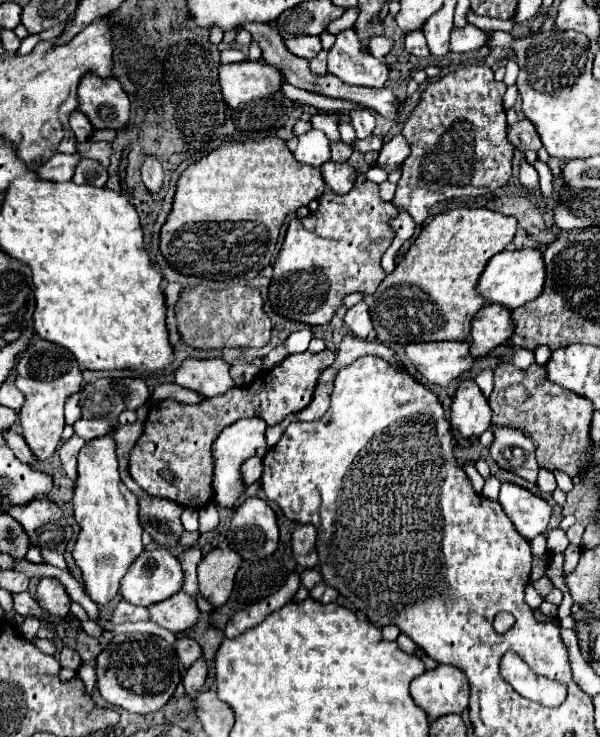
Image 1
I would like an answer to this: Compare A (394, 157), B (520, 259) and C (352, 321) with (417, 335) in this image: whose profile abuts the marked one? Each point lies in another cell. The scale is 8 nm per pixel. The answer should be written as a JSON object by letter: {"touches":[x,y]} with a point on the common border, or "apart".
{"A":"apart","B":{"touches":[481,274]},"C":{"touches":[369,312]}}

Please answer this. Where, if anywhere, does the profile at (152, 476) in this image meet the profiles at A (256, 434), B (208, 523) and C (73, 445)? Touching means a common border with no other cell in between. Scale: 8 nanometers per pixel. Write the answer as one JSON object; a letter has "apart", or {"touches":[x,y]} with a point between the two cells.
{"A":{"touches":[215,440]},"B":{"touches":[205,505]},"C":"apart"}

